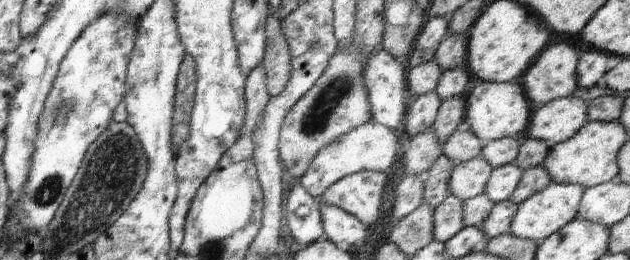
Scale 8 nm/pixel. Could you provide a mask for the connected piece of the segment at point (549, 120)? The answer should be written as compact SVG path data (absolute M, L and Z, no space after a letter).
M571 95L537 106L525 131L536 140L558 144L573 137L587 122L586 102Z

